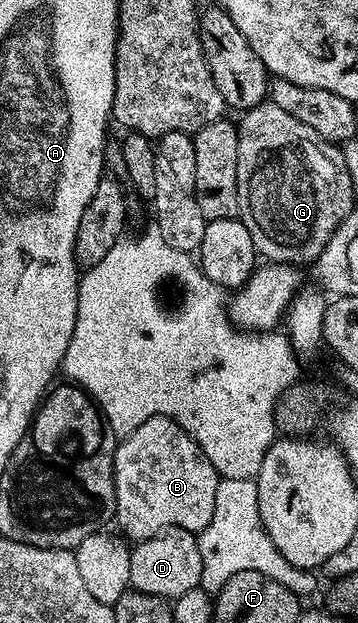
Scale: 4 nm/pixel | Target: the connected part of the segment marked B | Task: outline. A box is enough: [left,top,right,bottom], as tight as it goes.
[115,418,222,543]

